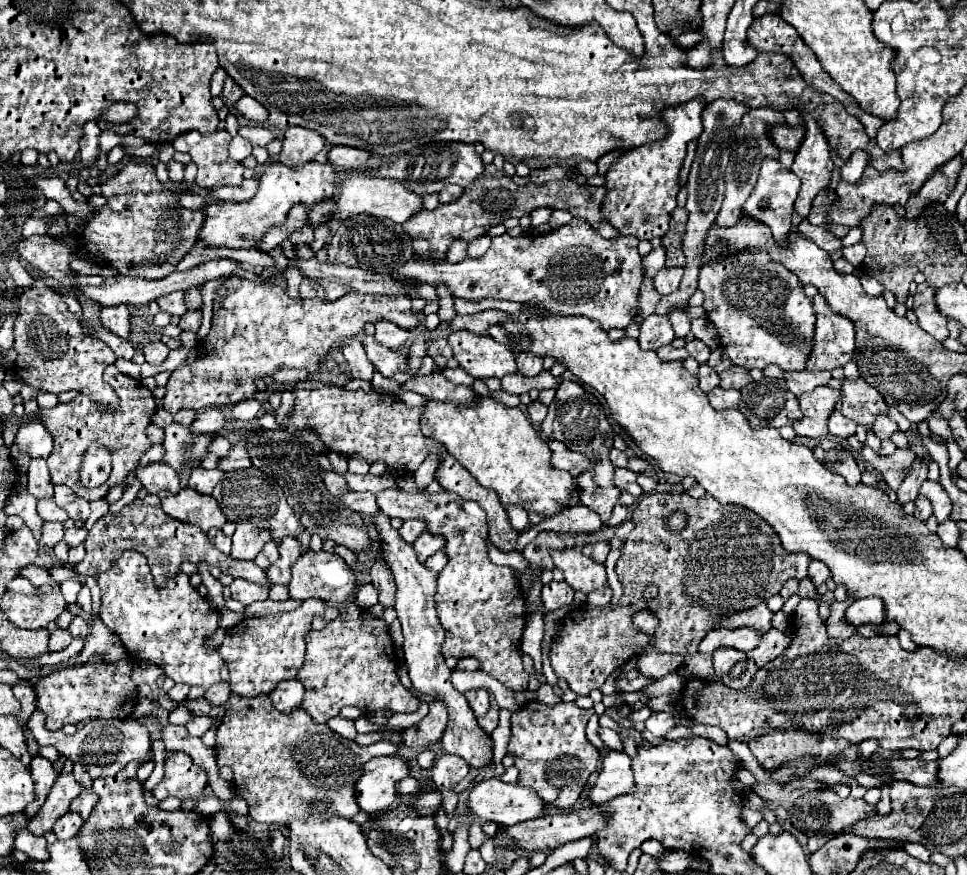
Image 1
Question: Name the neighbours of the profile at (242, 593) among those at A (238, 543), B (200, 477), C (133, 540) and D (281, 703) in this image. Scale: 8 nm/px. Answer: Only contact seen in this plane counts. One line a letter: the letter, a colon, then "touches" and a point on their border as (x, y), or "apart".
A: apart
B: apart
C: touches (251, 581)
D: apart

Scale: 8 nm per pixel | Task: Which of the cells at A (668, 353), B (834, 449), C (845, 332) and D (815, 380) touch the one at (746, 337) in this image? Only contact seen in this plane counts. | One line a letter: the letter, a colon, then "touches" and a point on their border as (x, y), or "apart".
A: apart
B: apart
C: touches (813, 333)
D: touches (794, 371)

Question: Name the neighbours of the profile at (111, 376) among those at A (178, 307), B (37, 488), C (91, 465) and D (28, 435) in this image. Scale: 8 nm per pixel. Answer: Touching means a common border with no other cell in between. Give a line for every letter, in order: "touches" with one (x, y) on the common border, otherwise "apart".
A: apart
B: touches (49, 472)
C: touches (82, 462)
D: touches (45, 428)

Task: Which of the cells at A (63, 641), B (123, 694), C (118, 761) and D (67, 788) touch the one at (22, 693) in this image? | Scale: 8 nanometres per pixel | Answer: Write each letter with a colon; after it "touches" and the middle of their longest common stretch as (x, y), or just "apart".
A: apart
B: touches (36, 696)
C: touches (31, 715)
D: apart

